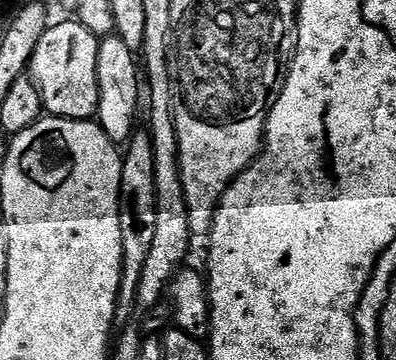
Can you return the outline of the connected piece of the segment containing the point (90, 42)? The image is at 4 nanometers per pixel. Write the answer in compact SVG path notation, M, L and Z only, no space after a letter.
M68 18L61 24L53 23L42 34L32 55L32 79L44 103L48 116L61 116L64 120L92 120L100 111L98 86L98 50L100 40L86 26Z

